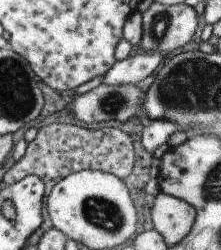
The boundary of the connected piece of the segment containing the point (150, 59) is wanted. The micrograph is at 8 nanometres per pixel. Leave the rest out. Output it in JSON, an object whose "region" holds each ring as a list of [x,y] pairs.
{"region":[[[141,53],[116,61],[104,74],[102,83],[109,86],[135,85],[149,76],[165,54]]]}

